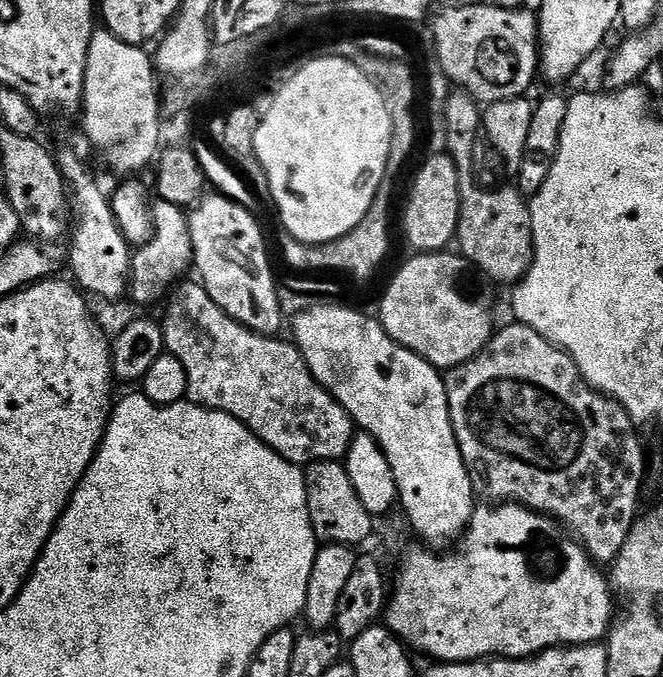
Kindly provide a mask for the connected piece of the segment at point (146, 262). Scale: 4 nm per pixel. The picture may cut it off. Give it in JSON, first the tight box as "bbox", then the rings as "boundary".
{"bbox":[131,202,194,304],"boundary":[[[163,202],[153,203],[152,240],[148,244],[139,245],[132,258],[131,299],[136,299],[140,304],[156,304],[161,299],[161,303],[187,277],[184,275],[188,268],[190,272],[194,264],[188,218],[189,213],[183,208]]]}

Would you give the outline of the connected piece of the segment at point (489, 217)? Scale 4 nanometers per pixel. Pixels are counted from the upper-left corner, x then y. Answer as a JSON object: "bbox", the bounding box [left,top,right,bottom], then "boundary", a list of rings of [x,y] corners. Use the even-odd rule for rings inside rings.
{"bbox":[459,186,534,284],"boundary":[[[515,186],[511,192],[504,192],[504,196],[493,196],[491,191],[486,196],[476,196],[476,192],[468,188],[468,200],[472,200],[472,208],[460,208],[460,219],[464,222],[464,244],[459,251],[463,259],[471,267],[473,264],[478,271],[485,272],[496,284],[519,284],[530,270],[534,258],[534,230],[529,201],[521,196],[519,188]]]}

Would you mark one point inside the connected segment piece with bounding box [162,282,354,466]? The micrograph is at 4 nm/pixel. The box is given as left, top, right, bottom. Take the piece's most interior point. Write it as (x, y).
(263, 382)

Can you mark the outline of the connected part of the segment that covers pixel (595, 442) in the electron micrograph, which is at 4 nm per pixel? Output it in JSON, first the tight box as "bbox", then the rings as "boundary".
{"bbox":[446,322,644,562],"boundary":[[[511,322],[504,329],[497,331],[489,340],[487,348],[479,356],[469,360],[467,364],[459,364],[451,369],[446,376],[448,389],[448,409],[452,419],[452,429],[456,435],[458,446],[462,450],[464,465],[472,475],[472,491],[484,502],[511,502],[522,504],[534,512],[543,512],[559,522],[579,543],[584,545],[588,555],[596,562],[615,561],[626,538],[630,534],[632,525],[638,519],[636,507],[640,504],[640,491],[644,488],[644,444],[640,441],[638,425],[632,415],[625,410],[617,400],[604,396],[590,387],[578,366],[561,348],[556,348],[542,334],[538,334],[530,326],[519,322]]]}

